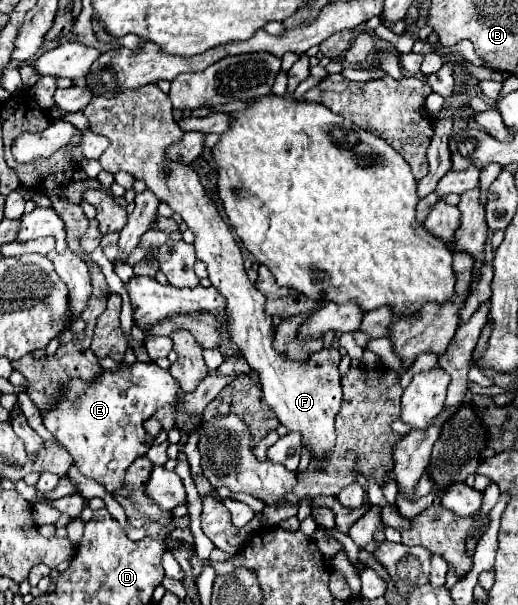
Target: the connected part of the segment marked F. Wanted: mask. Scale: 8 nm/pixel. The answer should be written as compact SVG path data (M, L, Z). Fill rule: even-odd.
M144 85L136 91L122 91L112 99L92 97L92 101L84 107L84 115L92 125L92 133L110 139L108 149L98 159L102 169L108 173L128 171L136 179L142 179L146 187L154 191L160 201L166 201L172 211L180 213L188 229L194 231L196 257L208 265L208 279L228 303L224 311L230 315L230 323L226 327L228 337L242 349L248 365L260 375L266 403L274 409L278 421L288 429L288 433L296 431L302 435L302 445L310 451L314 463L322 461L336 441L334 415L338 413L342 401L338 373L340 353L338 349L322 349L308 361L296 363L280 357L280 353L272 349L272 319L264 315L264 295L248 279L240 247L228 223L220 217L194 167L184 165L182 161L170 161L164 155L164 151L172 143L180 143L180 137L184 135L172 119L172 103L168 95L156 85Z

